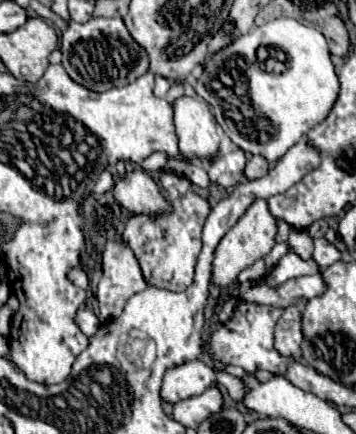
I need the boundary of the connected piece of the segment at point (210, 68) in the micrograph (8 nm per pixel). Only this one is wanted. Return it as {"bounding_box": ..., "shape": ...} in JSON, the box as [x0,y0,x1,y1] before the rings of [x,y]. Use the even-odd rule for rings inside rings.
{"bounding_box":[194,17,340,163],"shape":[[[288,17],[256,27],[252,33],[242,35],[224,51],[208,57],[194,87],[196,93],[214,107],[216,121],[232,143],[236,143],[242,151],[264,155],[270,163],[276,163],[312,127],[320,125],[332,111],[340,93],[340,83],[330,61],[330,49],[324,35],[318,29],[306,27]]]}

